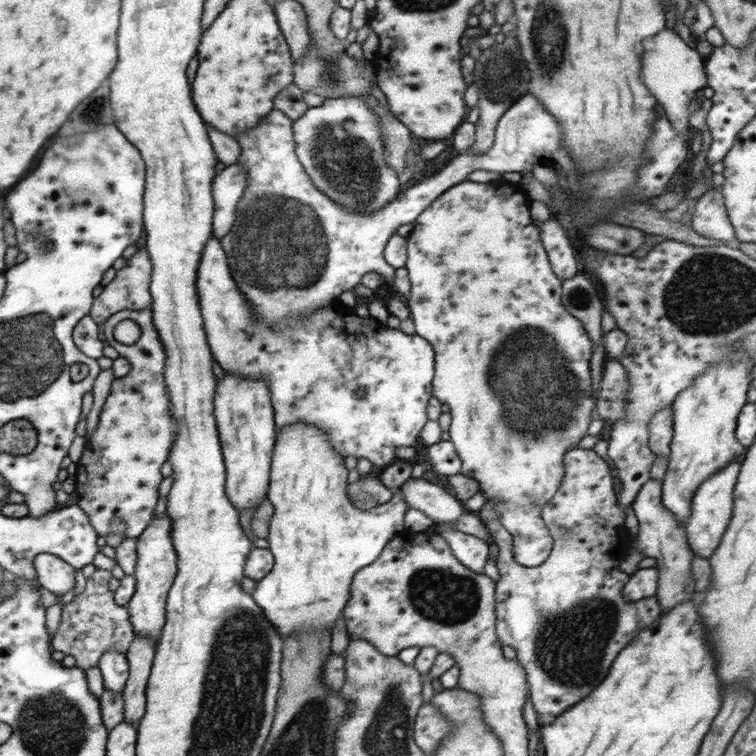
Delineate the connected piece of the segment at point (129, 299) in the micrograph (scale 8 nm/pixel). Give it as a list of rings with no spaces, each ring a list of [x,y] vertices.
[[[146,249],[136,251],[125,260],[126,266],[118,270],[114,279],[94,299],[89,315],[104,324],[121,310],[142,310],[151,306],[150,292],[152,263]]]

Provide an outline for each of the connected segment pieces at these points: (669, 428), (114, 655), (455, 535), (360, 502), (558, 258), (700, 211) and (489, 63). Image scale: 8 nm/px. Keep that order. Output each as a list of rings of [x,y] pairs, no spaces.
[[[672,404],[666,405],[650,417],[649,447],[655,455],[664,455],[670,460],[670,443],[673,437],[674,409]]]
[[[108,650],[97,664],[103,678],[103,688],[114,693],[123,693],[129,677],[129,664],[125,654]]]
[[[454,529],[439,531],[439,535],[446,539],[452,555],[465,568],[474,573],[485,574],[484,567],[489,559],[489,543]]]
[[[363,475],[352,484],[347,484],[350,501],[358,509],[370,509],[379,507],[388,502],[394,495],[394,490],[382,484],[378,477]]]
[[[551,217],[542,224],[540,230],[542,230],[540,236],[542,236],[542,242],[544,242],[544,248],[548,253],[548,260],[554,274],[562,282],[574,277],[576,273],[581,271],[580,259],[578,253],[574,251],[564,228],[554,217]]]
[[[707,190],[695,204],[696,212],[692,218],[692,229],[702,235],[731,242],[736,239],[730,222],[729,208],[722,191]]]
[[[507,35],[503,42],[496,42],[488,50],[482,50],[474,68],[474,84],[478,88],[479,120],[475,124],[475,142],[468,153],[482,155],[490,150],[495,142],[496,125],[517,99],[528,95],[528,82],[530,72],[516,37]]]

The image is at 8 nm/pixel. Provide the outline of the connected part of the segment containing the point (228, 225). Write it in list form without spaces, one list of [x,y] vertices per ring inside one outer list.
[[[236,162],[214,176],[212,195],[214,195],[215,212],[213,217],[213,234],[219,240],[232,231],[237,220],[238,202],[246,190],[246,171]]]

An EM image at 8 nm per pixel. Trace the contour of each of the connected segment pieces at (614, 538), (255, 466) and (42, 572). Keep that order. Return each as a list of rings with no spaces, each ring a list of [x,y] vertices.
[[[575,447],[570,449],[564,454],[564,478],[562,478],[562,484],[556,491],[556,494],[546,503],[542,508],[541,518],[550,532],[550,536],[554,538],[554,546],[551,547],[551,554],[547,556],[546,563],[538,567],[522,567],[520,563],[515,562],[515,556],[513,555],[513,536],[505,533],[500,520],[498,520],[498,512],[494,510],[496,502],[486,502],[477,516],[482,519],[486,529],[490,533],[493,541],[498,545],[499,558],[496,559],[496,567],[500,572],[500,580],[495,582],[495,613],[497,621],[495,627],[497,628],[496,633],[501,646],[511,646],[516,650],[518,661],[522,665],[522,669],[526,671],[526,681],[529,685],[529,693],[532,698],[532,704],[536,708],[535,711],[538,714],[551,714],[552,716],[560,716],[562,712],[566,712],[566,708],[562,710],[562,706],[574,706],[576,702],[580,702],[584,696],[589,696],[592,690],[598,687],[598,684],[602,682],[602,670],[604,670],[604,678],[614,662],[614,658],[618,656],[618,652],[624,648],[624,640],[632,640],[634,638],[634,632],[636,636],[646,630],[646,626],[650,626],[656,618],[660,618],[661,606],[655,596],[638,600],[637,602],[628,603],[623,600],[621,596],[622,588],[628,583],[630,576],[625,574],[619,569],[620,563],[622,563],[627,556],[630,554],[631,540],[628,535],[628,529],[625,526],[626,513],[622,508],[618,508],[617,494],[614,490],[614,476],[612,476],[608,463],[603,460],[593,449]]]
[[[225,372],[224,378],[216,380],[214,419],[225,464],[226,496],[239,512],[256,508],[268,498],[270,466],[276,444],[276,421],[268,382]]]
[[[38,554],[34,558],[34,568],[41,587],[60,598],[75,588],[76,568],[57,555]]]

